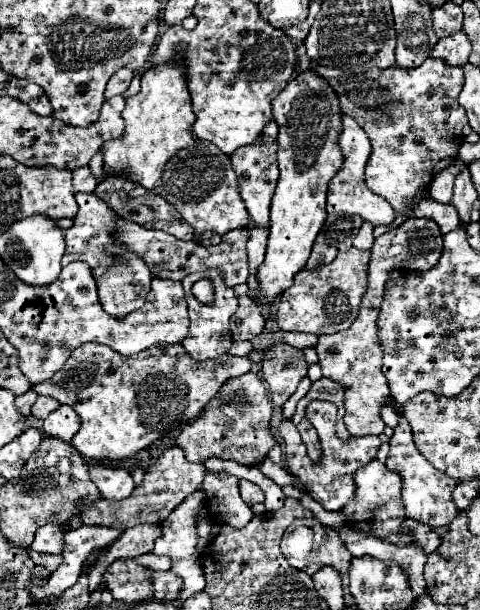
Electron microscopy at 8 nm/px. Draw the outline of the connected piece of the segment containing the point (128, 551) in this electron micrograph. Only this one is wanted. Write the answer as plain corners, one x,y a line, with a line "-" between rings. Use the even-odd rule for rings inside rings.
137,525
127,529
113,545
109,551
99,555
99,561
89,569
89,591
99,589
101,575
105,573
107,565
115,559
133,559
143,553
151,553
155,539
161,537
161,525

